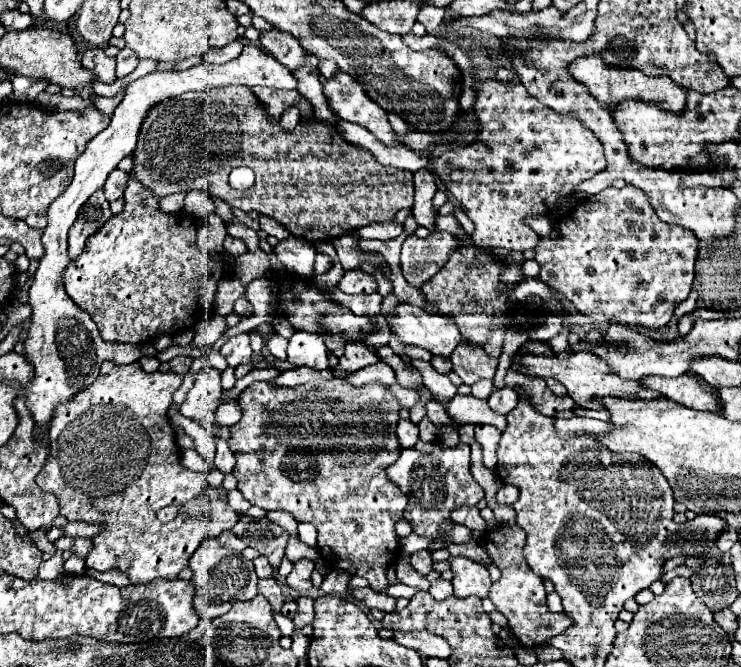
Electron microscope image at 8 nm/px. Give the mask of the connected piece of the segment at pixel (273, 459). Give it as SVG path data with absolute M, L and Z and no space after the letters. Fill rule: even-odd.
M314 380L314 382L306 382L298 388L280 388L280 386L274 386L270 382L254 382L250 384L240 396L238 396L238 404L242 408L242 420L230 428L232 432L232 438L228 440L230 444L230 450L236 454L236 468L234 468L234 476L238 480L238 490L242 492L242 496L252 504L252 506L260 506L264 510L288 510L298 522L310 522L316 526L318 530L318 550L320 550L320 556L322 560L326 562L326 566L330 568L336 568L336 570L344 570L348 574L358 574L362 578L368 580L368 586L376 592L384 592L390 582L386 578L386 572L388 568L396 562L398 554L400 554L400 538L398 534L394 532L394 524L402 518L404 510L406 510L406 504L408 504L408 498L406 494L402 494L402 490L390 482L390 478L386 476L386 468L390 464L394 464L402 452L402 446L396 438L396 426L398 426L398 420L400 420L400 404L396 400L396 396L380 382L370 382L370 384L364 384L364 386L354 386L346 380ZM358 458L362 458L360 462L364 462L364 466L358 466L354 464Z

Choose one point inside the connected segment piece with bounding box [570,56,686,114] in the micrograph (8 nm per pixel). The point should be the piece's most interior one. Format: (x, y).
(610, 86)

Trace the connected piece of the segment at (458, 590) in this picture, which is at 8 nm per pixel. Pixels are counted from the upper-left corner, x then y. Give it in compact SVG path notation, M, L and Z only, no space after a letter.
M450 558L450 566L454 572L452 584L454 584L456 596L460 596L460 598L464 598L464 596L486 598L488 596L492 582L490 582L486 564L474 562L470 558Z

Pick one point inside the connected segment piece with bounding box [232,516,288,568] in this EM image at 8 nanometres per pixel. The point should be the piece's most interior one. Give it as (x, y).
(269, 539)

